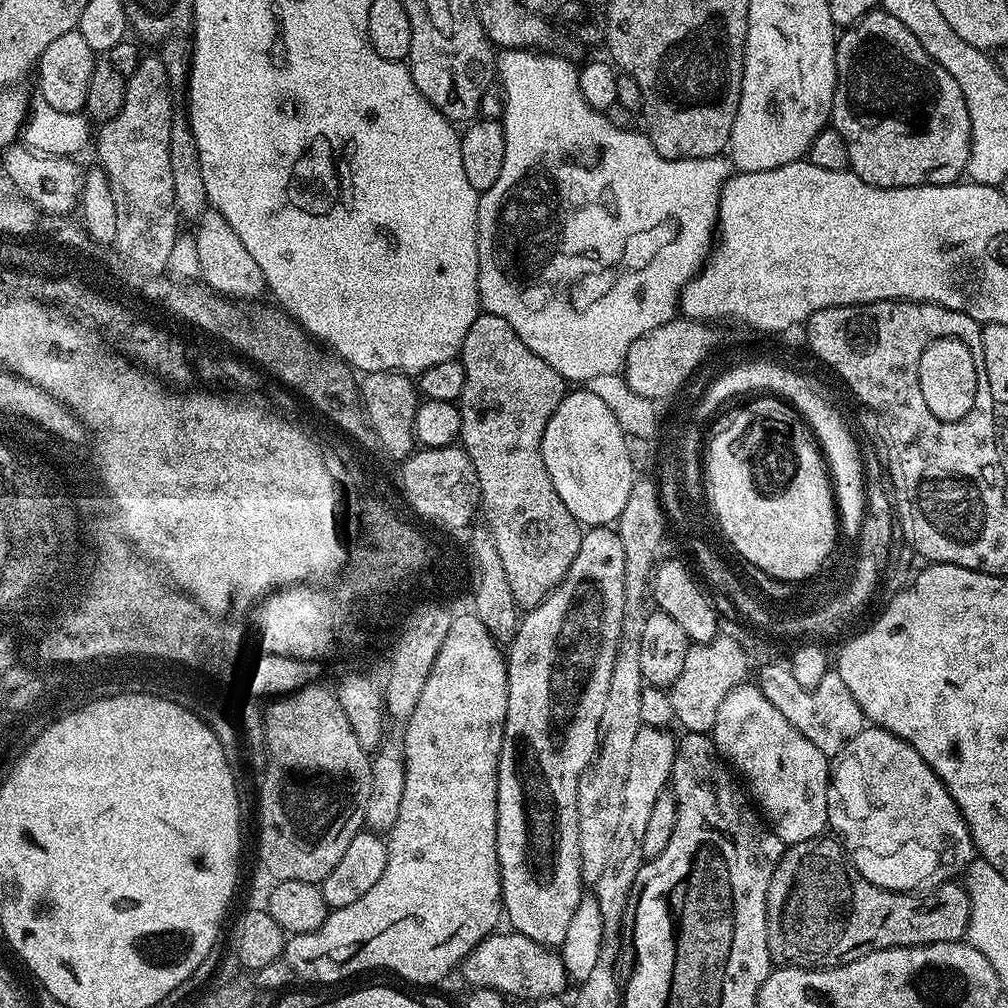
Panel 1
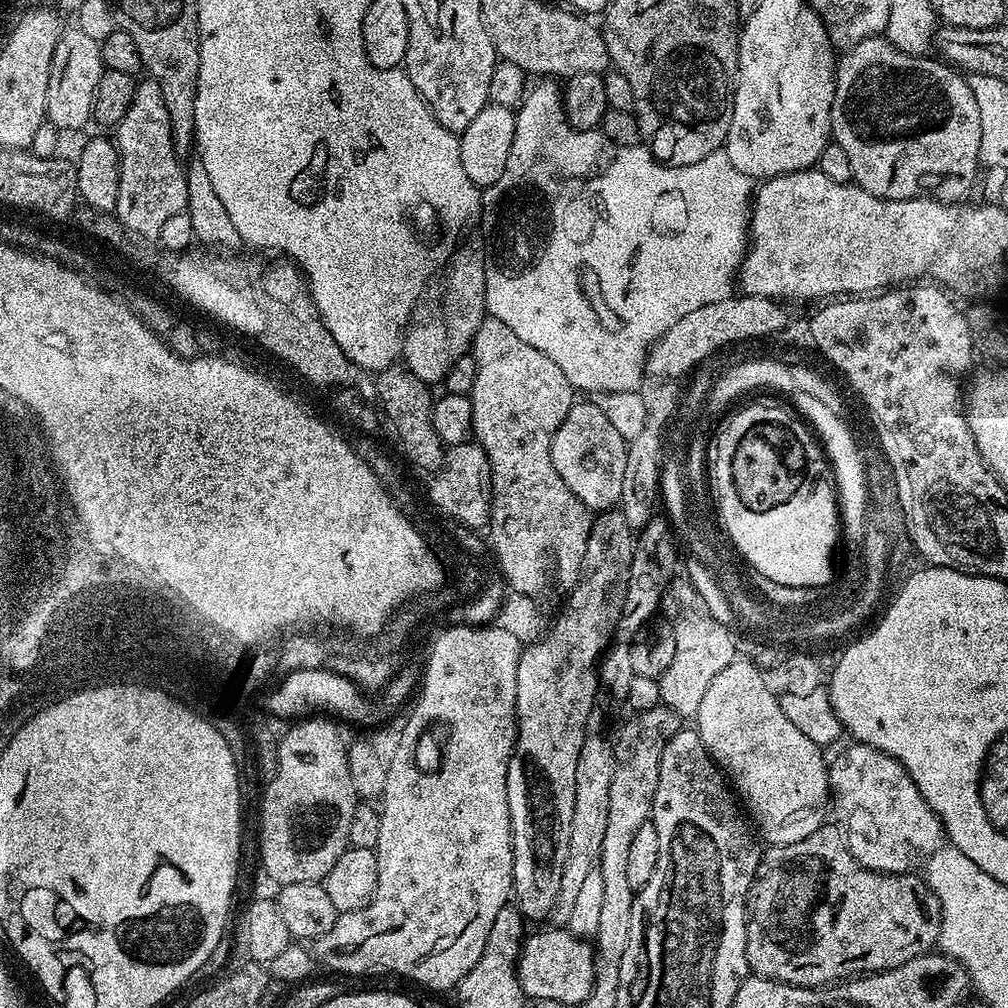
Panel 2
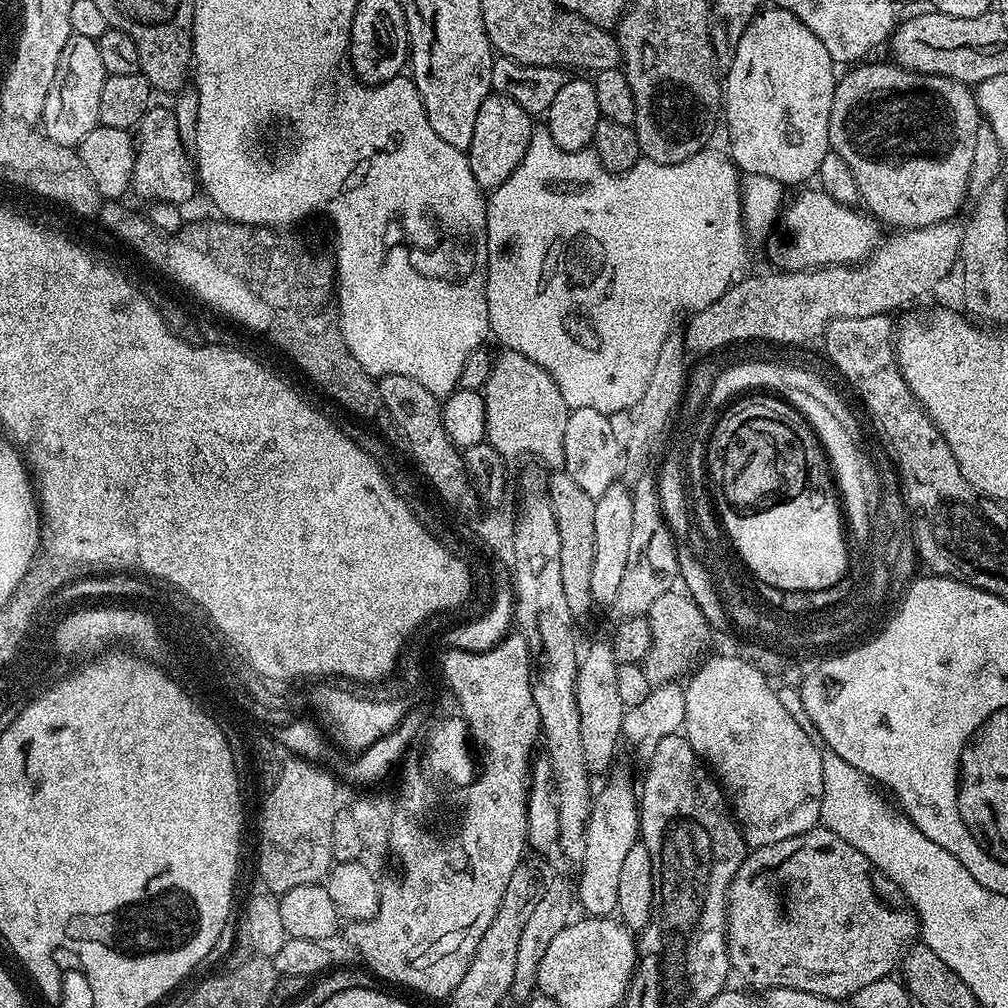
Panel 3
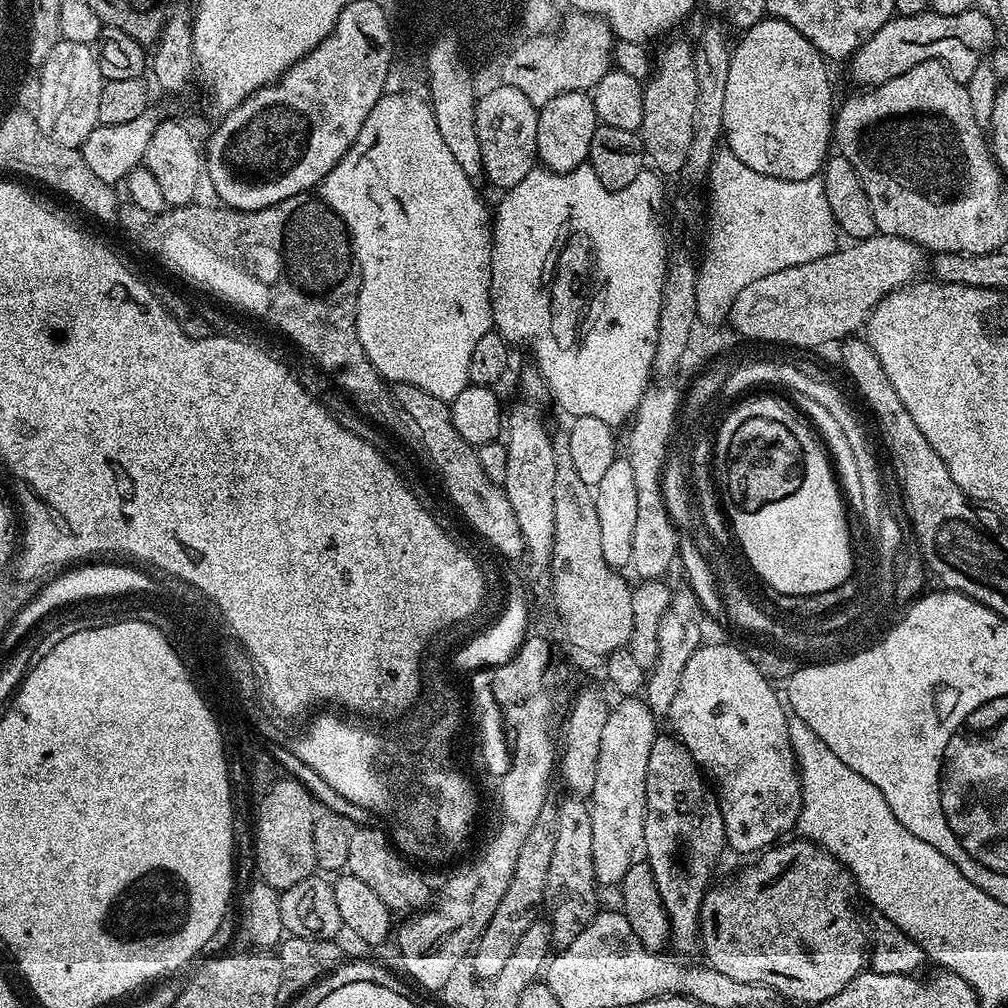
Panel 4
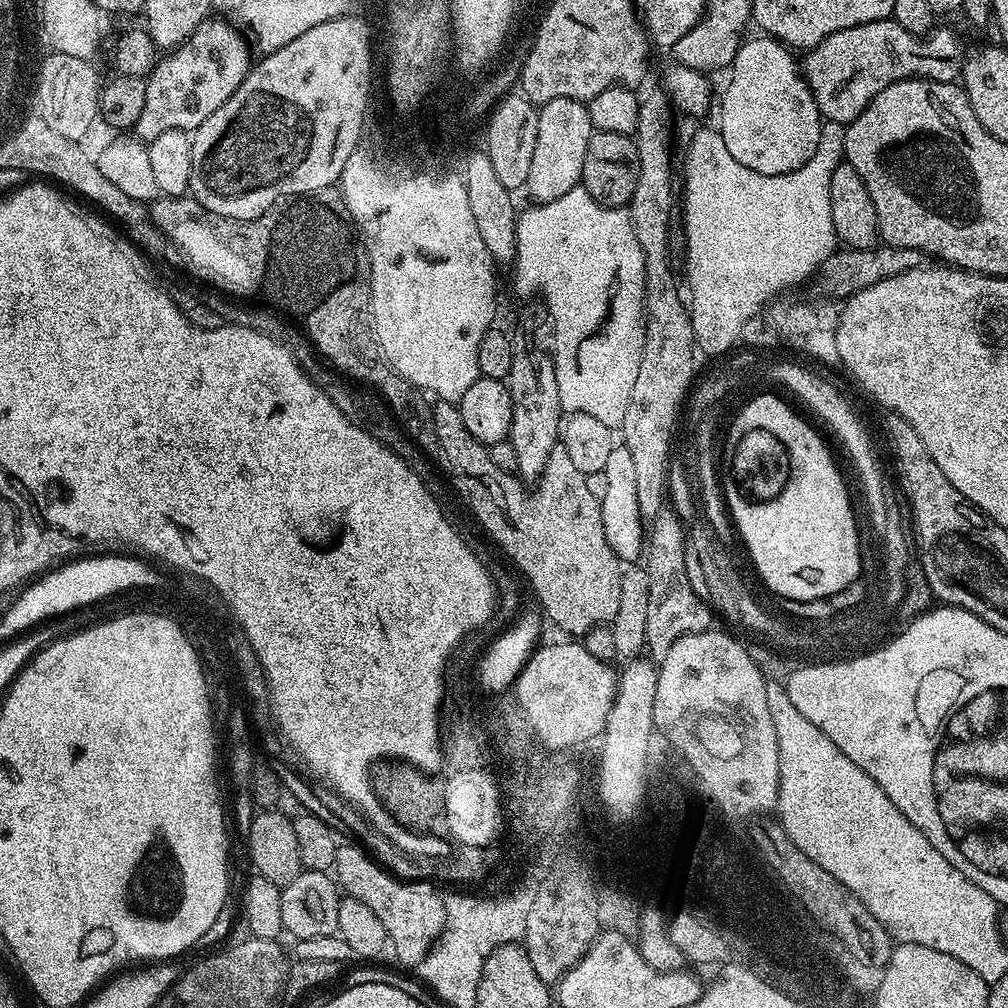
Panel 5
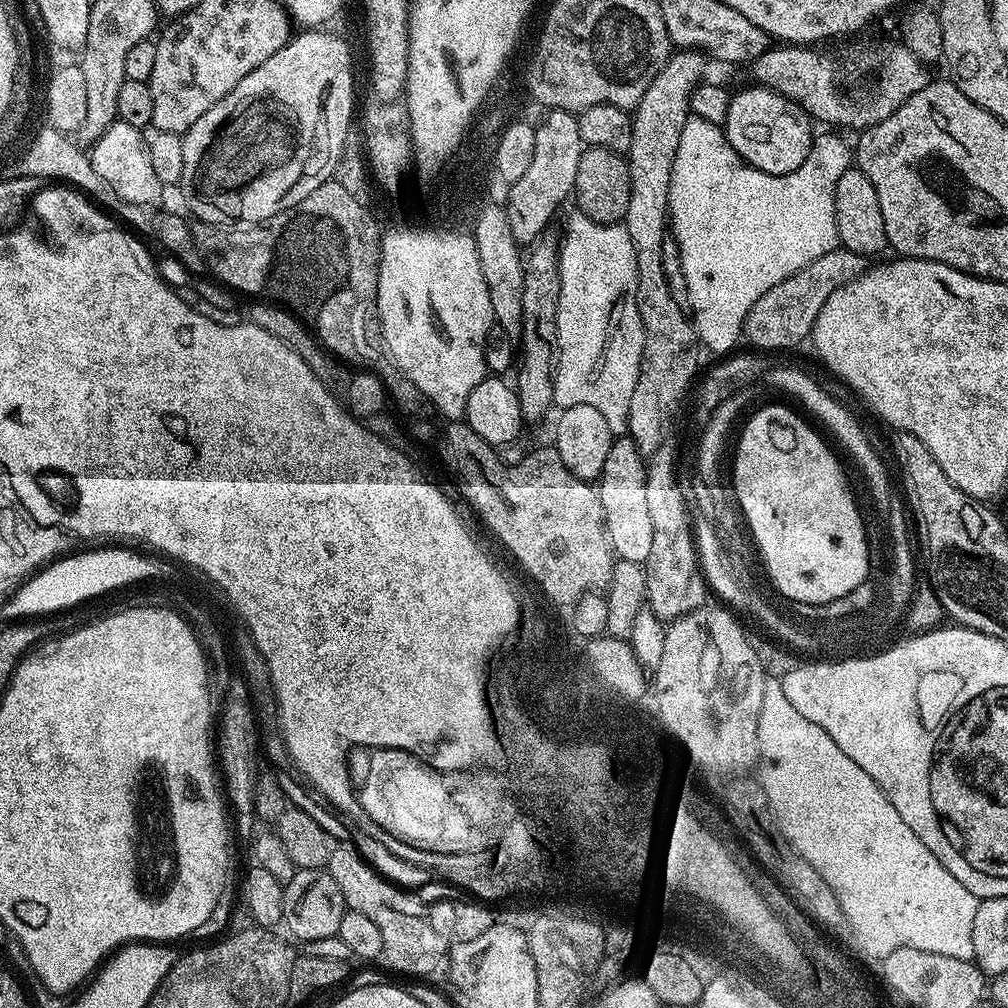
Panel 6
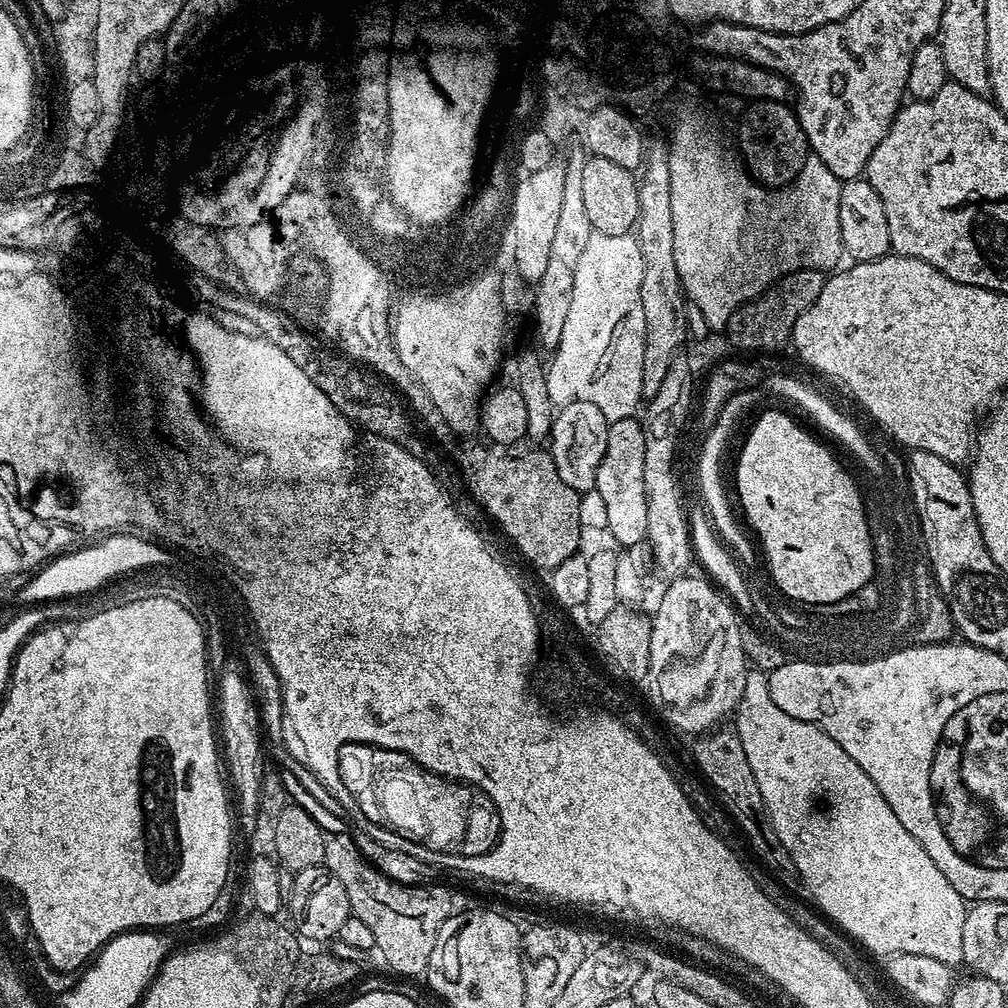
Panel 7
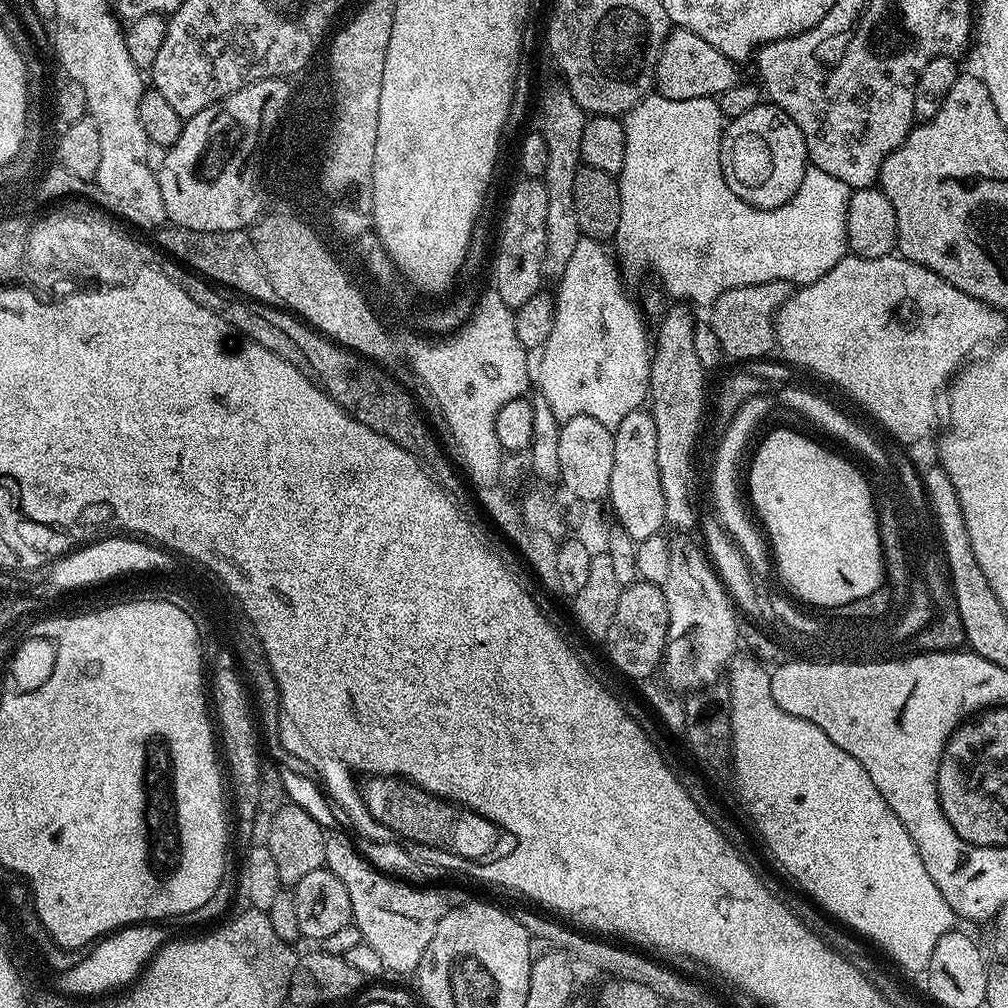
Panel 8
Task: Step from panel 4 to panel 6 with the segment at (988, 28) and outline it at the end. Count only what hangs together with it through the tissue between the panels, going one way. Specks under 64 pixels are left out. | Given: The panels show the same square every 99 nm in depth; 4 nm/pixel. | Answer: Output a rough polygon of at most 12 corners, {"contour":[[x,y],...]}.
{"contour":[[884,40],[846,60],[772,46],[750,69],[813,121],[863,130],[930,82]]}

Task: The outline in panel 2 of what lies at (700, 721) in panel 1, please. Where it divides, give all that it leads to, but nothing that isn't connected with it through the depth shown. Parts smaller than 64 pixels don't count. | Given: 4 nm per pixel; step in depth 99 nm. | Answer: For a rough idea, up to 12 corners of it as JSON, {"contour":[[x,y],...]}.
{"contour":[[677,618],[660,704],[695,717],[738,656],[733,629]]}

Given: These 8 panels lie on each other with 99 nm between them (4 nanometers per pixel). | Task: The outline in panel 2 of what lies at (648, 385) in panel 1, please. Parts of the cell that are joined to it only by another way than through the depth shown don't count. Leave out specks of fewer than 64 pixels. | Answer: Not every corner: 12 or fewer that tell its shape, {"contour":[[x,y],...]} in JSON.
{"contour":[[733,294],[678,318],[648,351],[647,375],[685,377],[735,335],[773,333],[784,313]]}

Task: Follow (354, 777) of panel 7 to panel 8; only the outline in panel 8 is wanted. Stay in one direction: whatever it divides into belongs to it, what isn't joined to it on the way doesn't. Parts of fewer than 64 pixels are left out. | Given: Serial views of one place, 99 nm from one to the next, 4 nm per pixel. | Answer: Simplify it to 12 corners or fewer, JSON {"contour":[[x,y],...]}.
{"contour":[[398,776],[359,785],[370,814],[401,841],[434,836],[461,805]]}

